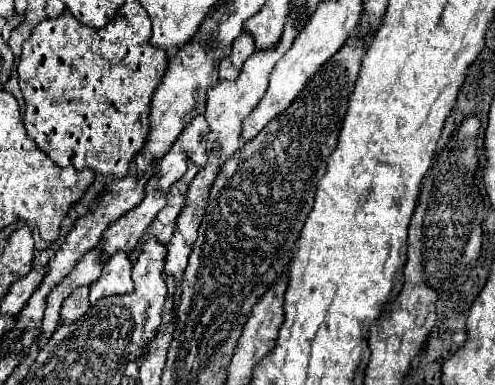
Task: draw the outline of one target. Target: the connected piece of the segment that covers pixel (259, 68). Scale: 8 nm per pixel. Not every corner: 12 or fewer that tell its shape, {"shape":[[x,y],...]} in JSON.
{"shape":[[291,16],[275,50],[247,58],[235,82],[207,92],[209,150],[221,164],[241,148],[241,124],[277,60],[291,48]]}

